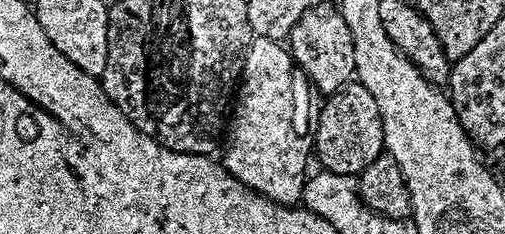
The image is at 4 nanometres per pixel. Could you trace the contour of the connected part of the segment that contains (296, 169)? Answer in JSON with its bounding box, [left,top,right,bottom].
[221,35,309,205]

